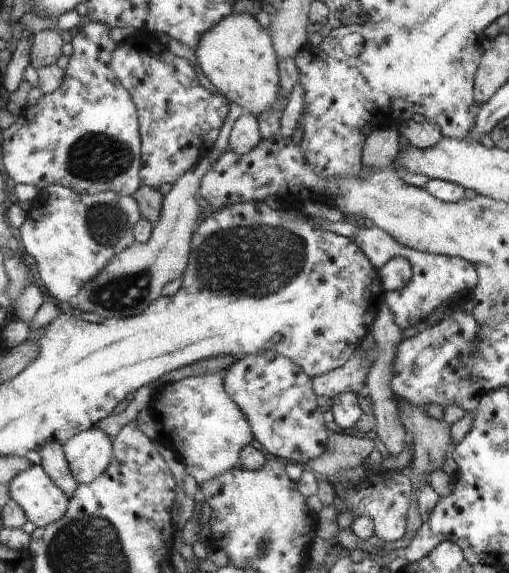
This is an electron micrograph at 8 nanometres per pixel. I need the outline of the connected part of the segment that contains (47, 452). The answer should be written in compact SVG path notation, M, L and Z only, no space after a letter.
M49 441L49 445L45 445L38 453L41 456L41 466L44 467L45 473L48 473L48 476L71 499L79 487L79 482L72 472L71 463L68 461L64 445L59 445L57 441Z

